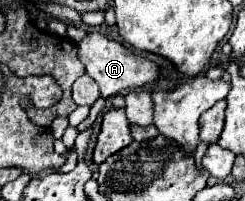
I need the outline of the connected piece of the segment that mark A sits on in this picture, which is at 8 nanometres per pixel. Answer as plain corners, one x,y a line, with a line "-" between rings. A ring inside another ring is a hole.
91,32
87,34
83,40
77,42
77,52
79,52
79,60
85,66
85,74
89,74
101,88
99,98
109,98
115,96
123,90
131,90
131,88
139,88
147,82
157,80
159,76
159,66
153,64
151,60
133,54
129,48
125,48
123,44
109,40
107,36
99,34
99,32

